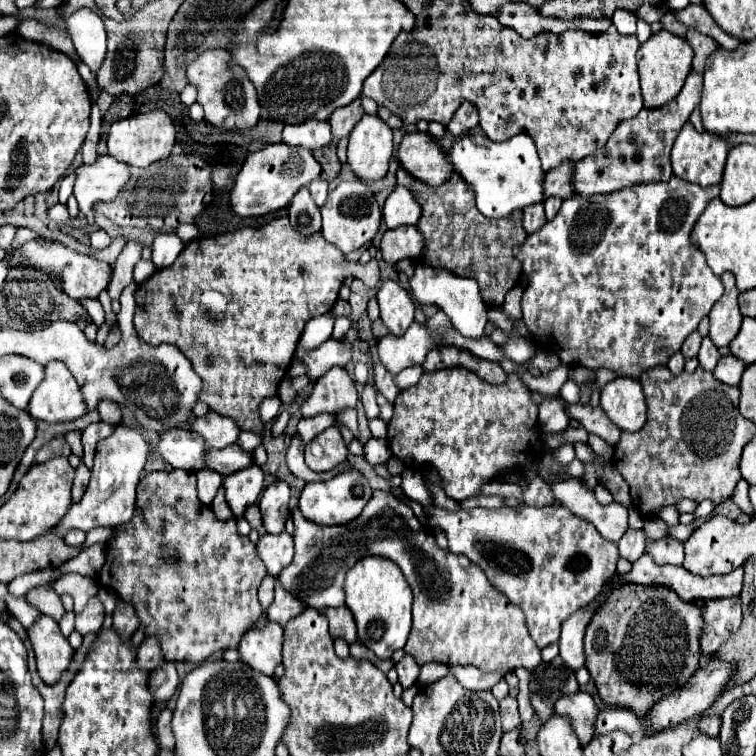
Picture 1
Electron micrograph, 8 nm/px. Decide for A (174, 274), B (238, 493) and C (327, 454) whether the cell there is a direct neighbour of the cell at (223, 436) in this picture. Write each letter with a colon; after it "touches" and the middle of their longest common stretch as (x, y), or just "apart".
A: touches (229, 417)
B: apart
C: apart

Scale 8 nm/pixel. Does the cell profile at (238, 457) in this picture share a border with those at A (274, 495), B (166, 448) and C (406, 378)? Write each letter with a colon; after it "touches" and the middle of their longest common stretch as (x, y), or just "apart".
A: apart
B: touches (205, 458)
C: apart

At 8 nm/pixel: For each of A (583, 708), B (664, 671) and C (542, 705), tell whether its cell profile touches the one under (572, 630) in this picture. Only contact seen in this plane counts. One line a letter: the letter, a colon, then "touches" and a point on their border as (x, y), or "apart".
A: apart
B: touches (583, 636)
C: touches (565, 664)

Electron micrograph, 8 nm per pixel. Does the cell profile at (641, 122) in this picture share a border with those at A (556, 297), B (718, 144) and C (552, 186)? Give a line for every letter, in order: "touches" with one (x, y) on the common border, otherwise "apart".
A: touches (624, 187)
B: touches (672, 147)
C: touches (573, 178)

